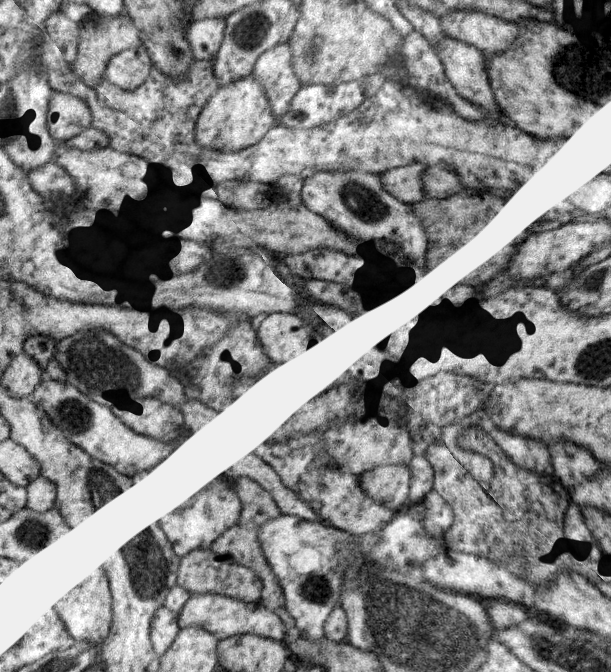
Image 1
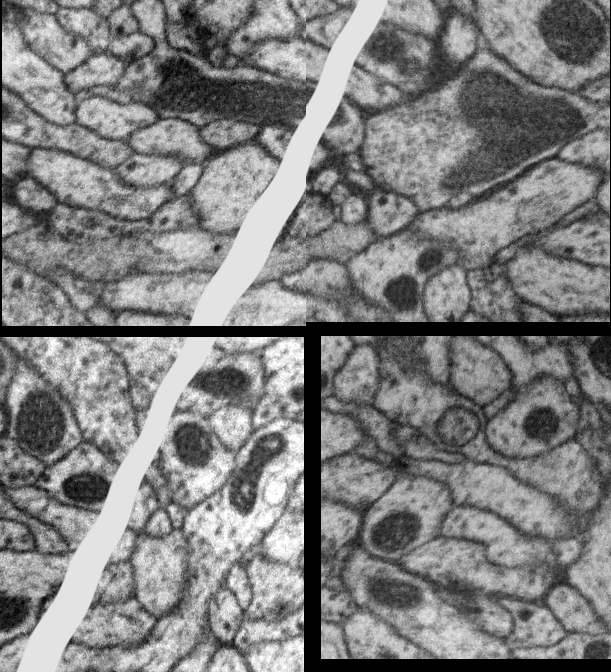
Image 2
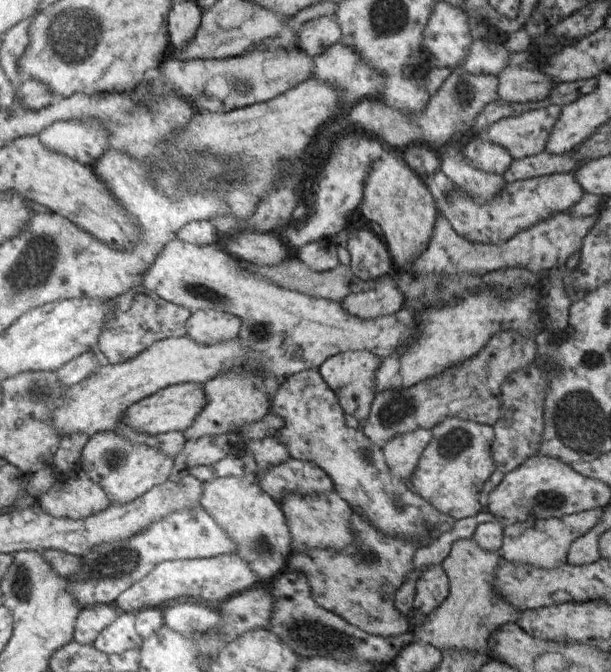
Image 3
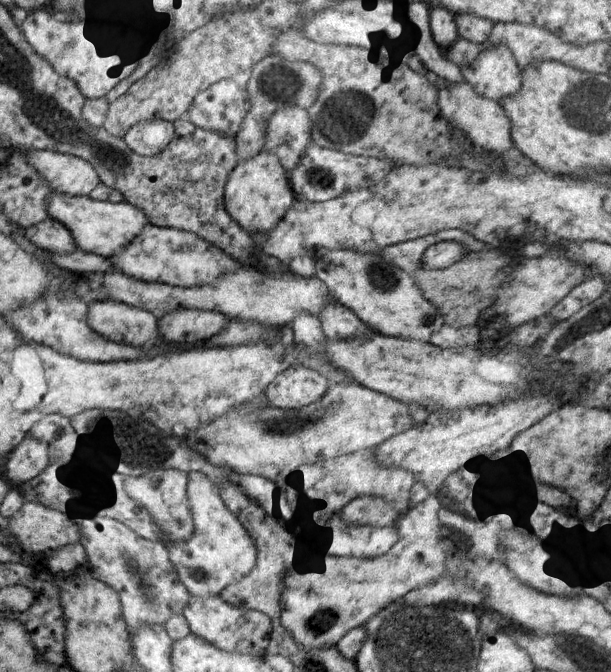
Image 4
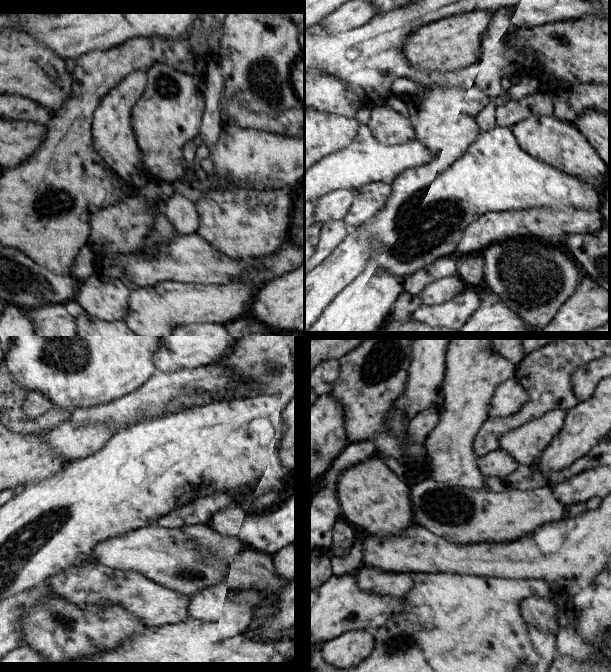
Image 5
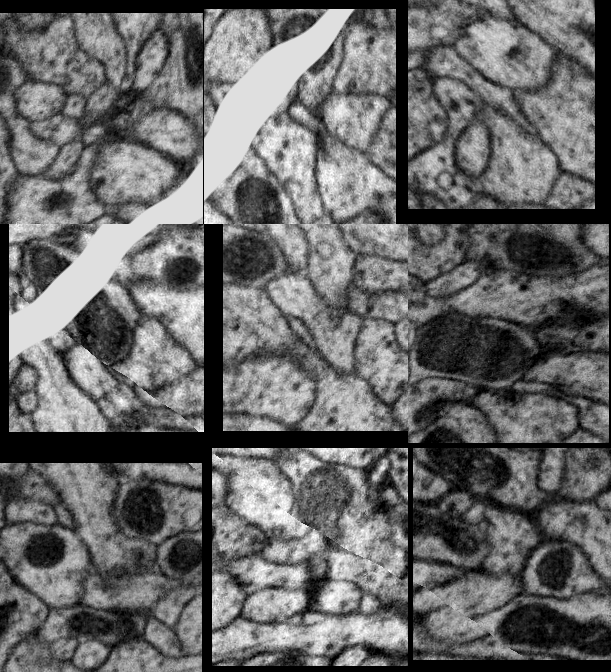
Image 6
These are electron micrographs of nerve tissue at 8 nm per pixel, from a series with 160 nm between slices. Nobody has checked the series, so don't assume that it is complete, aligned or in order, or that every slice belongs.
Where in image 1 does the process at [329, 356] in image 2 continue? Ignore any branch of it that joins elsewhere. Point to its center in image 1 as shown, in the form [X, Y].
[287, 339]

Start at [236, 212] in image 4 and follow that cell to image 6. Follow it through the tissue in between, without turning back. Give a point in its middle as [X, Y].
[237, 49]

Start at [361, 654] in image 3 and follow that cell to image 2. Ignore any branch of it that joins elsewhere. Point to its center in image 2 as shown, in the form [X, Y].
[331, 602]

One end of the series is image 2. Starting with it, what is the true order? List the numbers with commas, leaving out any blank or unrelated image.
2, 3, 5, 4, 1, 6

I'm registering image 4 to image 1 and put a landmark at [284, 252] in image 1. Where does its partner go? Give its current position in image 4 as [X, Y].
[311, 325]

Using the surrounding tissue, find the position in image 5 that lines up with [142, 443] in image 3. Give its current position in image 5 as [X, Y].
[452, 69]

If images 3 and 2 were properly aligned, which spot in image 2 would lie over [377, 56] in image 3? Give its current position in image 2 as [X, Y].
[256, 32]

